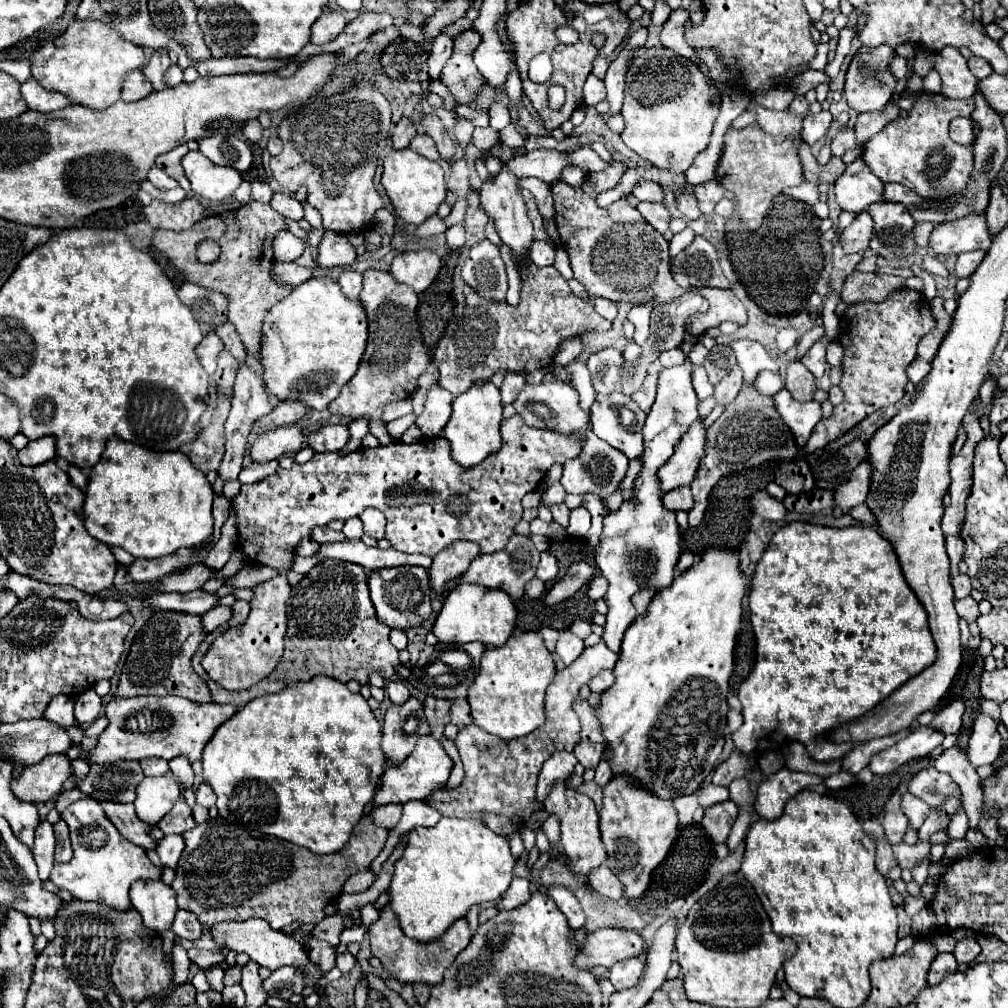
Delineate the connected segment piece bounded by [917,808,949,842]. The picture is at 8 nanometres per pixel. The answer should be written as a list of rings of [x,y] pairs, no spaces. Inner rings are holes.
[[[932,808],[927,819],[918,830],[919,838],[917,842],[929,839],[931,834],[941,830],[942,827],[943,829],[945,829],[948,823],[949,823],[949,816],[946,812],[936,811],[935,808]]]

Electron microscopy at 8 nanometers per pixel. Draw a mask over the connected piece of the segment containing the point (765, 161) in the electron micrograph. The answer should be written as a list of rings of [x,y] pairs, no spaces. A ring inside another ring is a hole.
[[[755,124],[741,130],[727,130],[723,154],[717,166],[717,180],[725,190],[735,194],[741,222],[749,230],[757,230],[763,224],[773,196],[777,196],[783,188],[799,186],[803,182],[803,168],[797,148],[797,140],[763,134],[763,130]]]

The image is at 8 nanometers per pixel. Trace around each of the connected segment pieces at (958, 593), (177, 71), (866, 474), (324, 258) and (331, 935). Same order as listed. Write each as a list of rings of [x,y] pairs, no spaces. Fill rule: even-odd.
[[[960,574],[951,578],[955,600],[966,598],[970,595],[972,585],[967,574]]]
[[[169,66],[169,70],[165,72],[165,84],[167,86],[177,86],[177,84],[181,84],[183,82],[183,70],[179,68],[179,66]]]
[[[861,462],[861,464],[851,472],[847,484],[839,484],[839,486],[835,488],[833,500],[835,500],[835,506],[837,506],[839,510],[843,510],[843,514],[847,514],[853,506],[865,502],[869,478],[871,478],[871,464],[869,464],[869,462]]]
[[[325,232],[321,242],[319,242],[319,256],[317,264],[319,266],[351,266],[357,258],[355,246],[347,240],[345,234],[337,232]]]
[[[331,914],[327,918],[323,918],[319,924],[315,924],[313,928],[313,936],[331,944],[331,946],[337,946],[339,944],[339,934],[343,932],[343,920],[339,914]]]

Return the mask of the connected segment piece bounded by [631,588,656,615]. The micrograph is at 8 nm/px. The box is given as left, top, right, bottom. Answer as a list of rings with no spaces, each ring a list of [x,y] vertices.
[[[643,588],[643,590],[640,590],[631,598],[631,602],[636,610],[637,615],[642,614],[646,610],[655,594],[655,589]]]

